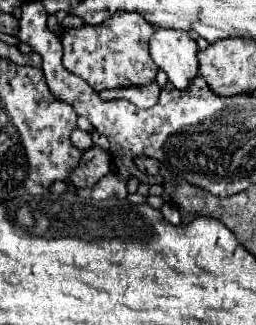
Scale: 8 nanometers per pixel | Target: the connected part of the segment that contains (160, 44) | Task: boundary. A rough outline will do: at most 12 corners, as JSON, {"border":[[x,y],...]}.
{"border":[[157,28],[153,62],[183,90],[197,76],[197,42]]}

